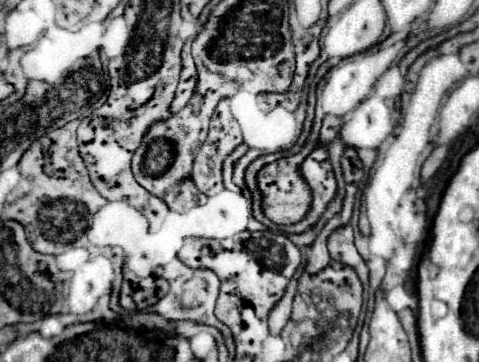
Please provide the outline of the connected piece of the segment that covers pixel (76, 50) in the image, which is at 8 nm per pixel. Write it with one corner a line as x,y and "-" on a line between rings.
89,23
75,33
61,29
61,27
51,27
47,33
43,33
43,37
37,41
37,45
33,49
23,53
21,67
25,71
25,77
45,81
49,85
61,85
67,79
67,75
71,73
75,59
83,59
83,57
91,55
95,49
99,49
101,31
103,31
101,23

